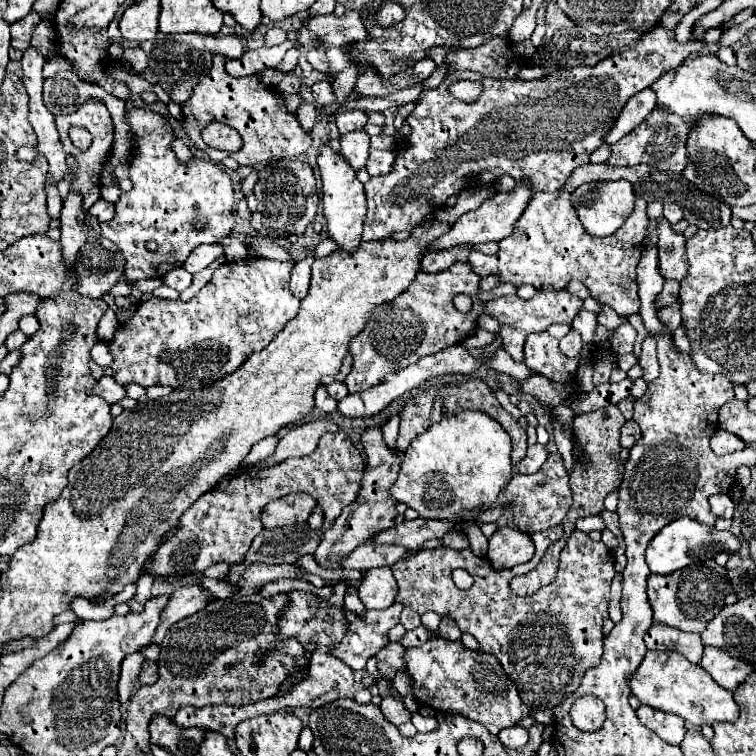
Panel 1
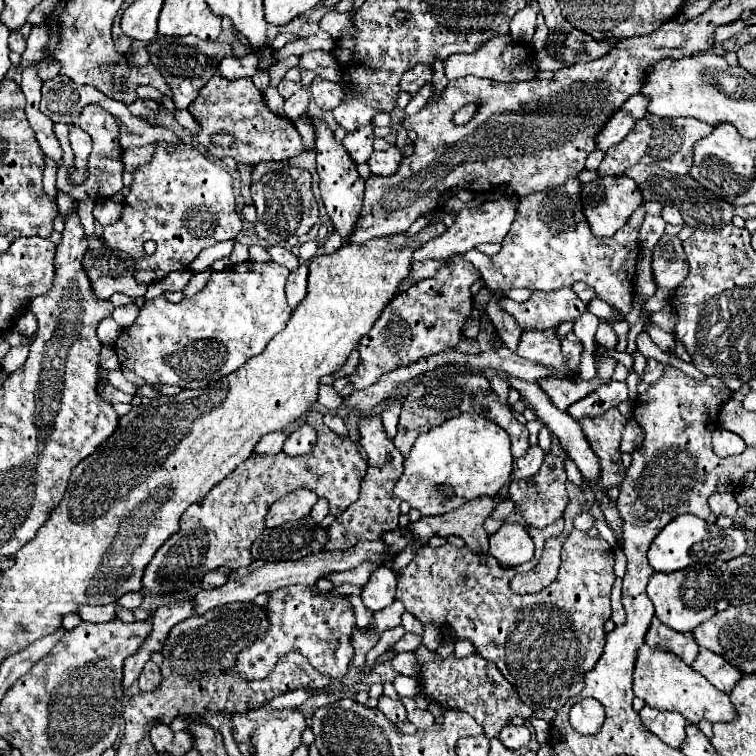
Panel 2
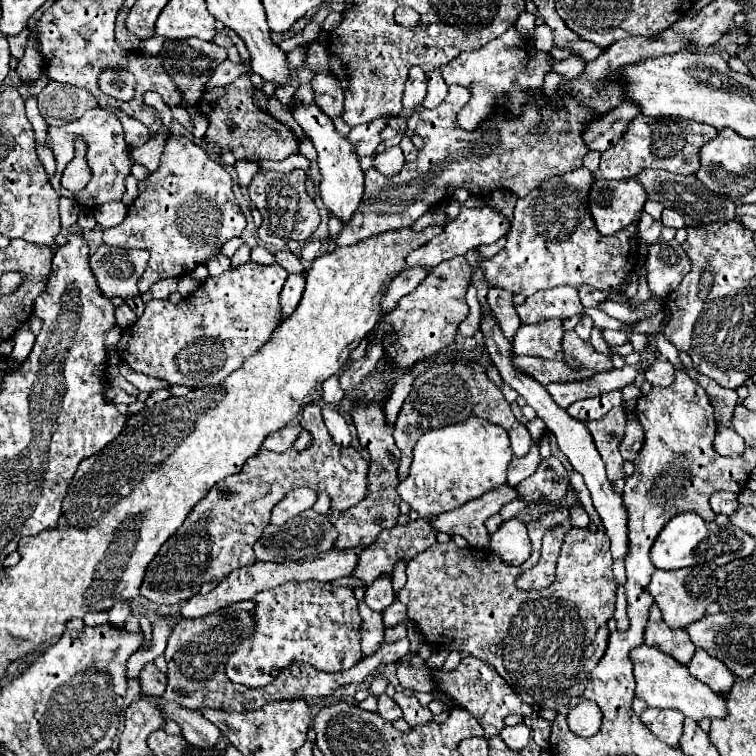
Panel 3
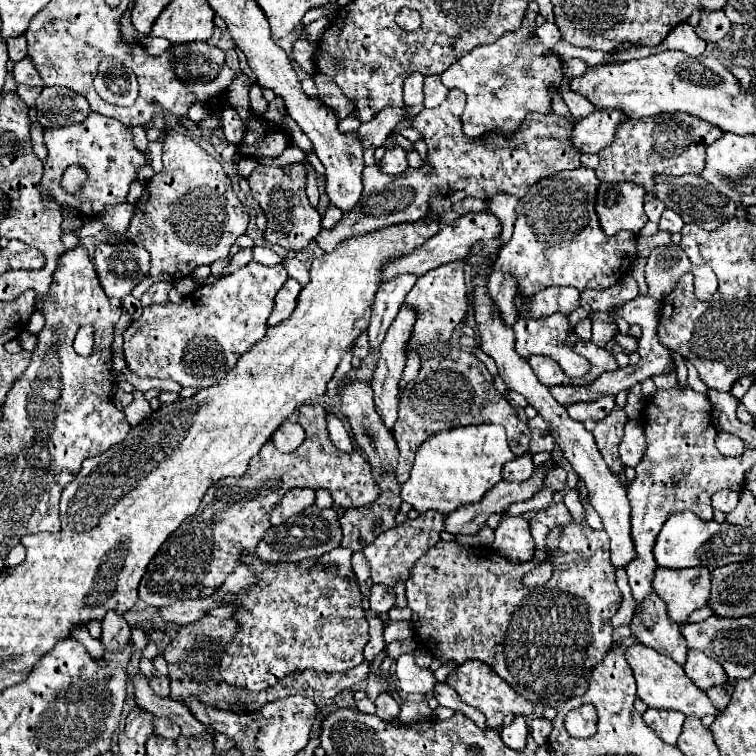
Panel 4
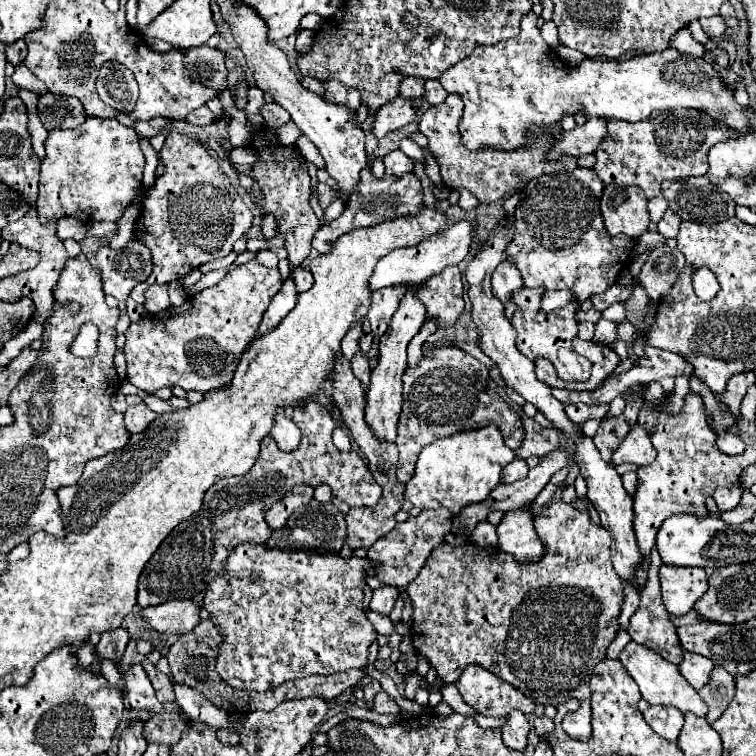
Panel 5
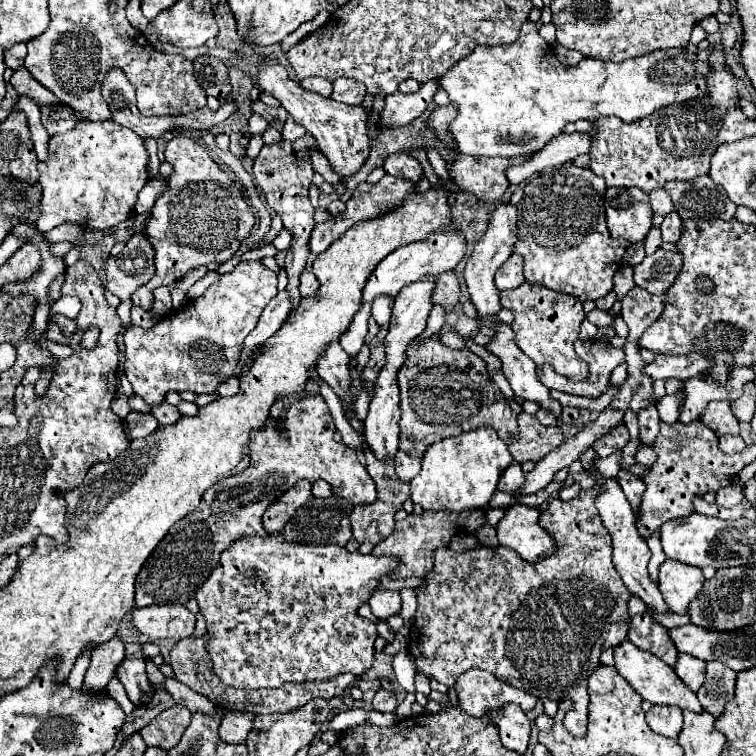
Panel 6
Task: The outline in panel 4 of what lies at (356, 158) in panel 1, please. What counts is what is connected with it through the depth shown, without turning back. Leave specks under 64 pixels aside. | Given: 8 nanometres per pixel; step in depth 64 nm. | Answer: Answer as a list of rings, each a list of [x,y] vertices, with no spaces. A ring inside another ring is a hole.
[[[386,106],[370,122],[358,128],[358,136],[364,148],[378,148],[384,144],[388,134],[406,118],[408,106]]]

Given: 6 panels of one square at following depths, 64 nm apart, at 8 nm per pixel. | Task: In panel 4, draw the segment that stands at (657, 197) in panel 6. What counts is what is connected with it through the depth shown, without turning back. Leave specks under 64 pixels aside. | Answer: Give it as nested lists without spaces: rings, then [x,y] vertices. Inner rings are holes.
[[[658,199],[647,201],[644,205],[646,215],[648,216],[649,220],[654,223],[658,223],[660,221],[660,217],[665,208],[665,204]]]

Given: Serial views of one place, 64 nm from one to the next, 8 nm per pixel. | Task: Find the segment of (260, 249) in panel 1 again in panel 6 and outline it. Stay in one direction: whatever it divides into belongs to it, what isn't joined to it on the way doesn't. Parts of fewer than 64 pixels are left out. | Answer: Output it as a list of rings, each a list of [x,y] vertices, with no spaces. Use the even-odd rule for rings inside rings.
[[[306,270],[306,272],[302,272],[302,276],[300,276],[300,292],[302,292],[302,296],[310,296],[310,294],[316,294],[316,290],[318,290],[318,278],[310,272],[310,270]]]

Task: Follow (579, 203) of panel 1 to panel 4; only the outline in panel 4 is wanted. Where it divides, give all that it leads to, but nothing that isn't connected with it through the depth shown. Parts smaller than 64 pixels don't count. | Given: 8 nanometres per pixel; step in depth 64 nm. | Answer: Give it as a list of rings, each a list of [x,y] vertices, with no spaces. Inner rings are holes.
[[[602,182],[598,188],[596,212],[602,224],[602,230],[614,236],[620,230],[630,230],[638,234],[648,216],[644,212],[644,188],[632,182]]]

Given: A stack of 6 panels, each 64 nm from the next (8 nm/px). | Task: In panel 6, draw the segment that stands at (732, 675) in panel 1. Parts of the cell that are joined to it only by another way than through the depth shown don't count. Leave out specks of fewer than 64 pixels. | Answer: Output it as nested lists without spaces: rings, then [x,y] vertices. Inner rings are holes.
[[[678,654],[678,662],[674,666],[674,672],[678,674],[678,678],[692,690],[696,692],[702,682],[704,682],[704,668],[706,662],[700,658],[692,658],[688,654]]]

